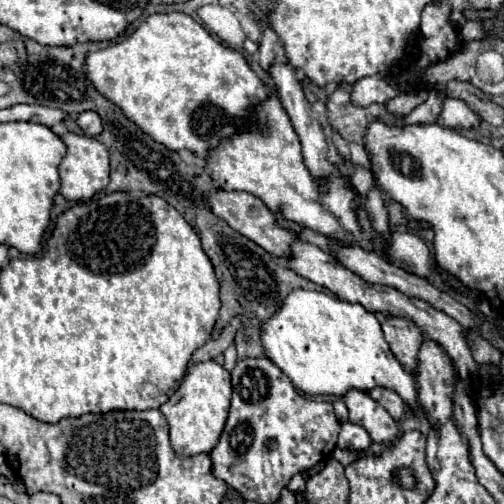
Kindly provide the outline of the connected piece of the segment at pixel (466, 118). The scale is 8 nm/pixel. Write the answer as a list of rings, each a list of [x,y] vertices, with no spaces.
[[[446,96],[442,102],[442,112],[440,118],[442,126],[450,128],[450,130],[458,130],[458,128],[478,128],[482,118],[480,114],[476,114],[464,100],[460,98],[450,98]]]

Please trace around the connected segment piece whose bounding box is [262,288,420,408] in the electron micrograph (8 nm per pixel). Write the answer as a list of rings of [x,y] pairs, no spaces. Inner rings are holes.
[[[294,290],[282,308],[262,326],[268,358],[304,394],[344,396],[348,390],[368,392],[376,386],[394,390],[406,408],[416,408],[416,372],[406,372],[384,340],[380,322],[362,304],[350,304],[326,292]]]

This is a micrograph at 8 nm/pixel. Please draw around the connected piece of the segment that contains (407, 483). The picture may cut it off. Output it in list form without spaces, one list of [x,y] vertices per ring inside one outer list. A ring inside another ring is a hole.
[[[396,468],[392,472],[392,478],[400,488],[416,488],[416,484],[418,484],[416,478],[414,478],[412,468]]]

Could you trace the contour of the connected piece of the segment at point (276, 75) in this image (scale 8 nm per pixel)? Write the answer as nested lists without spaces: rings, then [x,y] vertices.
[[[272,64],[268,68],[272,80],[276,82],[276,90],[278,90],[278,96],[282,100],[282,106],[286,110],[286,114],[290,116],[290,122],[294,126],[294,132],[298,134],[300,142],[302,142],[302,154],[304,154],[304,162],[308,164],[308,170],[312,172],[312,176],[320,178],[320,176],[328,176],[328,172],[334,172],[334,164],[326,158],[326,136],[324,136],[324,130],[322,126],[318,124],[318,120],[314,118],[312,110],[310,110],[310,102],[304,98],[304,92],[302,92],[302,84],[300,80],[296,78],[294,74],[294,68],[290,64]]]

